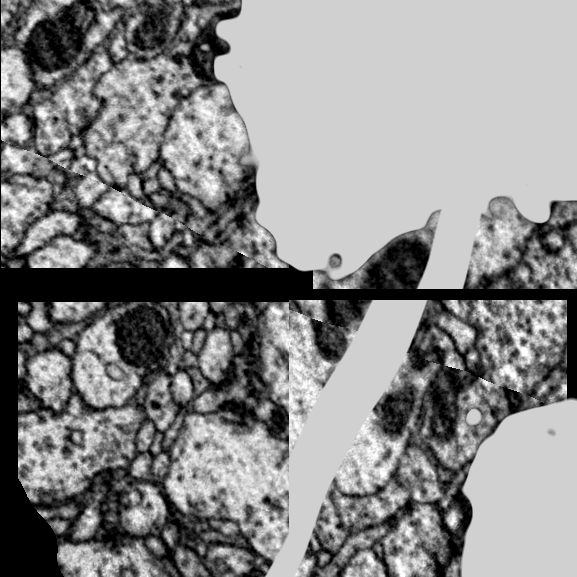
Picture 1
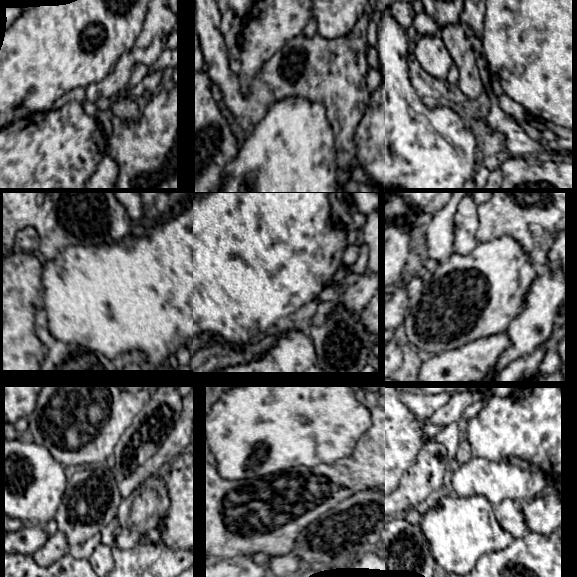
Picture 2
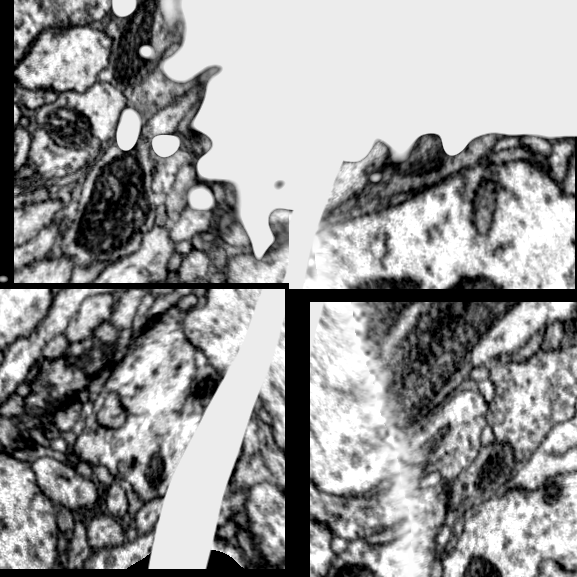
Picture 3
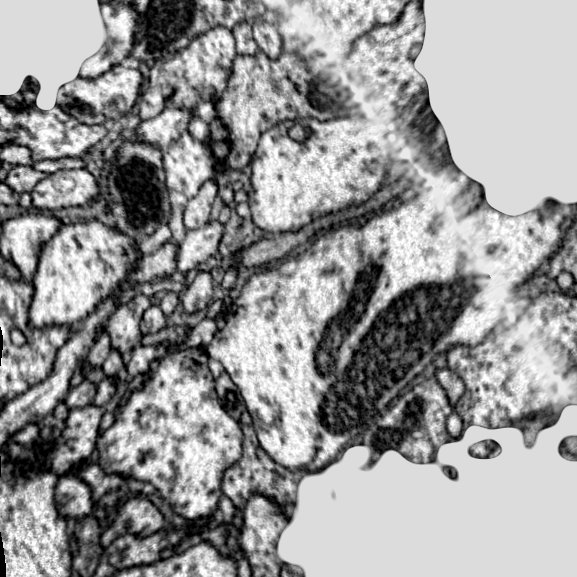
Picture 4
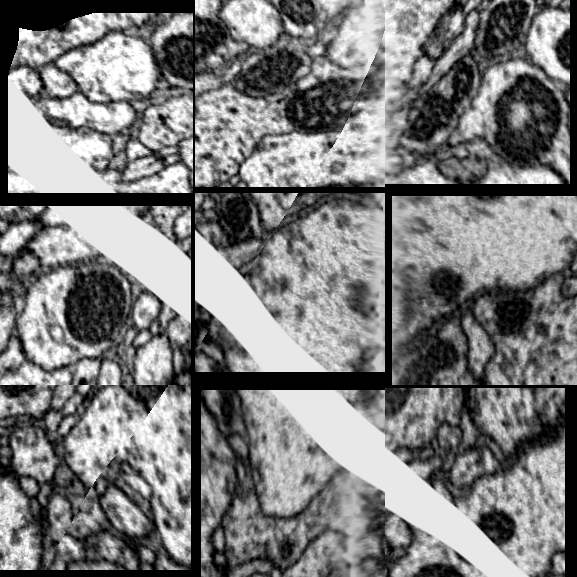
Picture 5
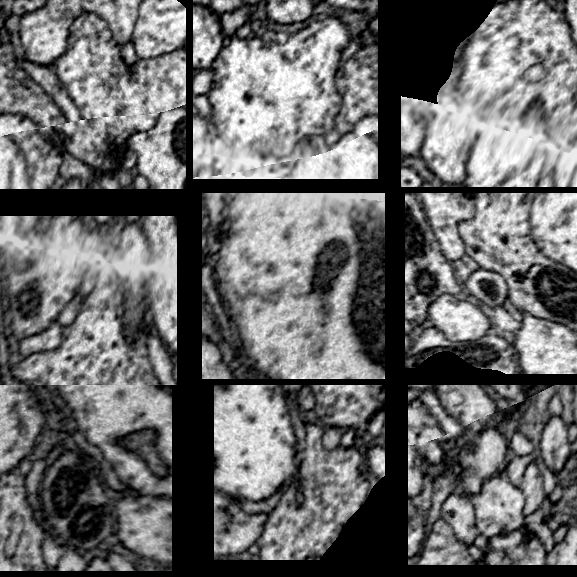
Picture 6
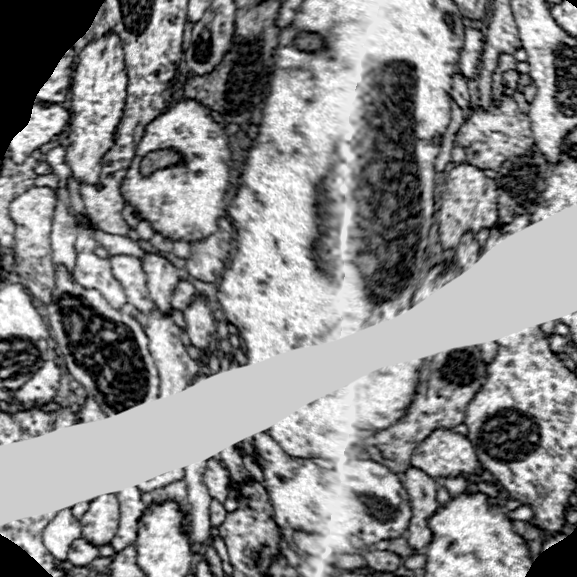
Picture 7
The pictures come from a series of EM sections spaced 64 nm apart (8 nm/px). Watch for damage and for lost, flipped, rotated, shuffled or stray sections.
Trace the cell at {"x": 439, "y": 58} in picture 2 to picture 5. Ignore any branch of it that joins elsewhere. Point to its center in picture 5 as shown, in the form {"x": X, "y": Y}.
{"x": 127, "y": 518}

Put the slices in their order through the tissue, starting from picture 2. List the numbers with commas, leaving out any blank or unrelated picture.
2, 5, 1, 6, 4, 3, 7

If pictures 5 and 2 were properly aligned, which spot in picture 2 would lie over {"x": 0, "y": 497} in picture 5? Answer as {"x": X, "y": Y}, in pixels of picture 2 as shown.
{"x": 529, "y": 92}

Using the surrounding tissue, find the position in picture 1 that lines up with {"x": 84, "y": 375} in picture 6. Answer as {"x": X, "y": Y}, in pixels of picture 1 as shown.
{"x": 508, "y": 311}

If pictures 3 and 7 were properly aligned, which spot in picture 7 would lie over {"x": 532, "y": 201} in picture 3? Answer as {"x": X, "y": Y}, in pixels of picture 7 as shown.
{"x": 358, "y": 9}

